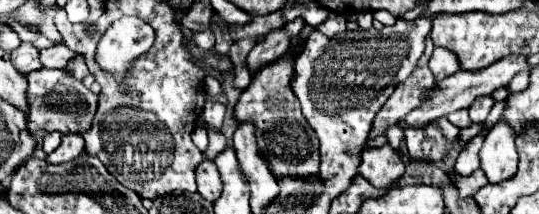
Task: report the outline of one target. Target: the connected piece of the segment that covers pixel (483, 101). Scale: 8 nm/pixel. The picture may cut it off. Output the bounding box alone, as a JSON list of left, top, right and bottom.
[469,95,495,121]

